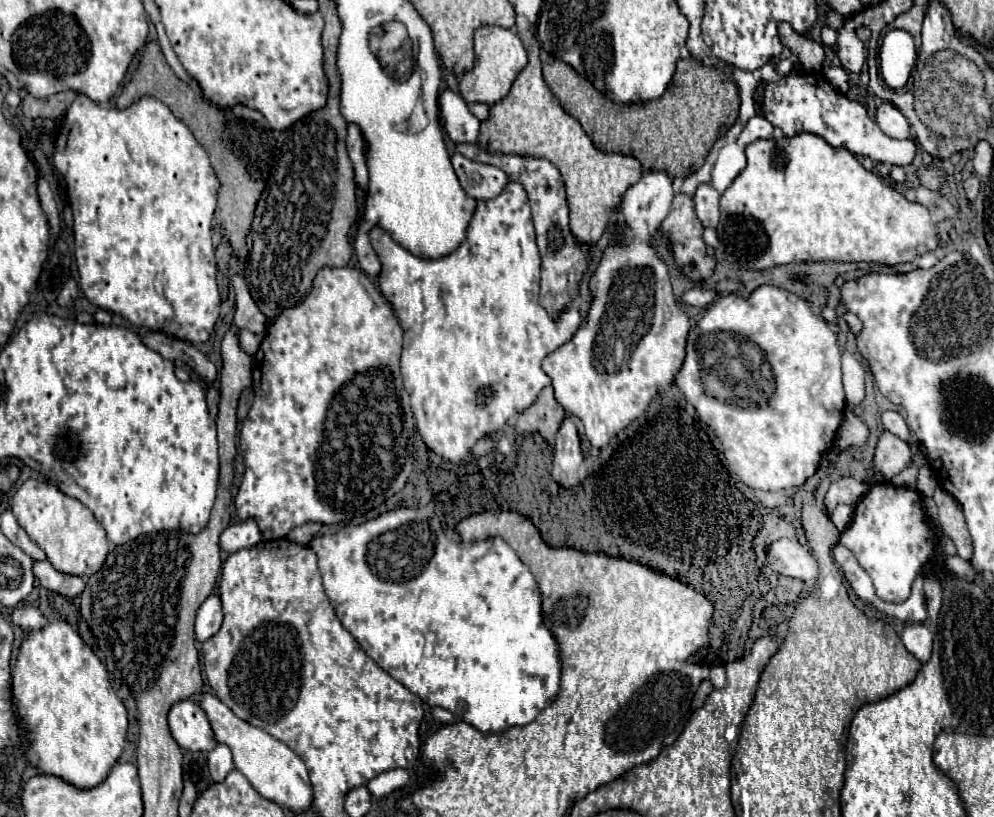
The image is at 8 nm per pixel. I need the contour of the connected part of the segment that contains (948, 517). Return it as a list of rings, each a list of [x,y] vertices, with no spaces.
[[[941,486],[935,490],[933,500],[935,500],[937,510],[939,510],[937,518],[939,518],[941,530],[953,540],[959,556],[965,558],[965,560],[971,560],[971,554],[973,554],[971,536],[967,532],[967,524],[965,524],[961,504],[947,490],[943,490]]]

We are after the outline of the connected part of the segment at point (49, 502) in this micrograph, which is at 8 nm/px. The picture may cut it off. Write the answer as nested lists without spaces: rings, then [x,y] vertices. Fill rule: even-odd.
[[[29,478],[27,482],[23,482],[23,486],[13,494],[11,498],[11,512],[13,516],[19,520],[19,526],[39,544],[39,548],[47,554],[47,560],[53,564],[55,570],[63,572],[63,574],[73,574],[73,576],[93,576],[101,566],[105,556],[109,554],[109,540],[105,536],[103,526],[99,524],[99,520],[93,516],[93,512],[83,506],[79,500],[69,498],[67,494],[63,494],[59,488],[55,488],[49,482],[39,482]]]

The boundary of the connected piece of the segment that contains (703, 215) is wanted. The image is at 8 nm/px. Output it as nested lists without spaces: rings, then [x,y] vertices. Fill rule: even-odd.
[[[701,184],[693,196],[695,212],[707,228],[715,228],[719,224],[719,198],[721,194],[711,184]]]

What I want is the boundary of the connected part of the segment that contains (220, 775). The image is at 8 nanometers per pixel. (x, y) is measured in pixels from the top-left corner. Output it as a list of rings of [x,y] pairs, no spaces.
[[[217,744],[209,752],[207,762],[209,762],[209,772],[211,772],[213,782],[223,782],[227,778],[227,774],[235,768],[233,758],[231,758],[231,750],[225,744]]]

